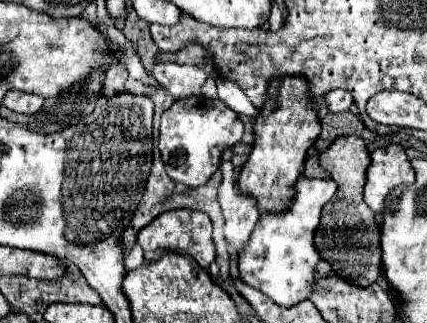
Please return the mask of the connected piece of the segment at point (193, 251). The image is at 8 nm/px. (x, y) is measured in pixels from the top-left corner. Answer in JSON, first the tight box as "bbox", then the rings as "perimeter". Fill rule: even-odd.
{"bbox":[138,210,214,268],"perimeter":[[[170,210],[156,220],[152,220],[146,228],[138,232],[138,244],[144,250],[144,260],[158,260],[164,252],[180,252],[194,258],[202,268],[208,268],[214,260],[214,244],[212,244],[212,224],[204,212],[198,210]]]}

